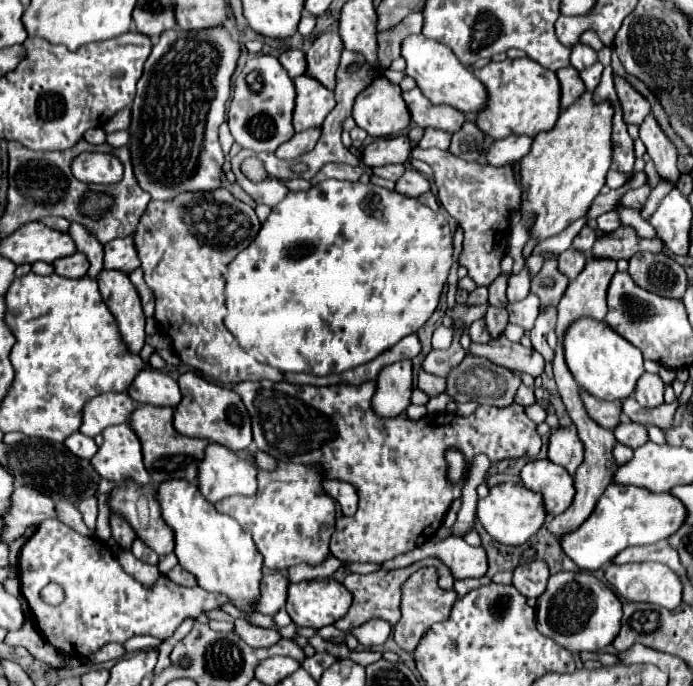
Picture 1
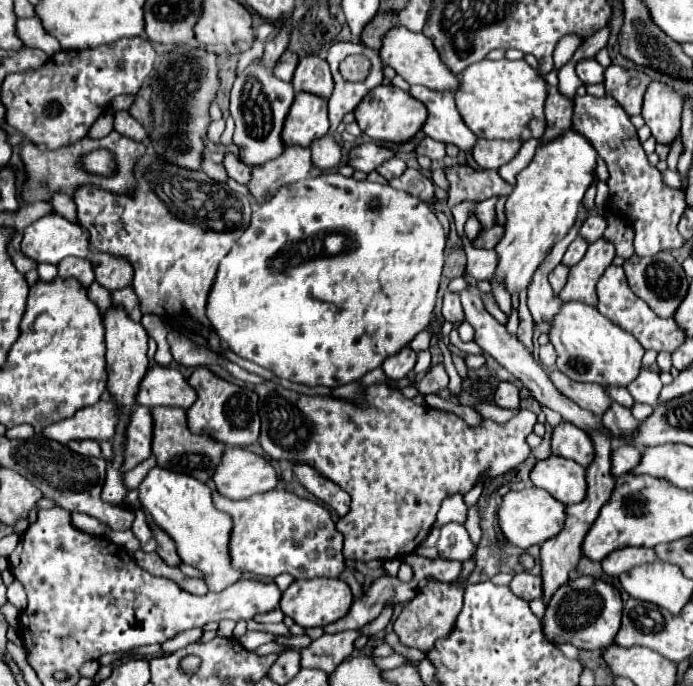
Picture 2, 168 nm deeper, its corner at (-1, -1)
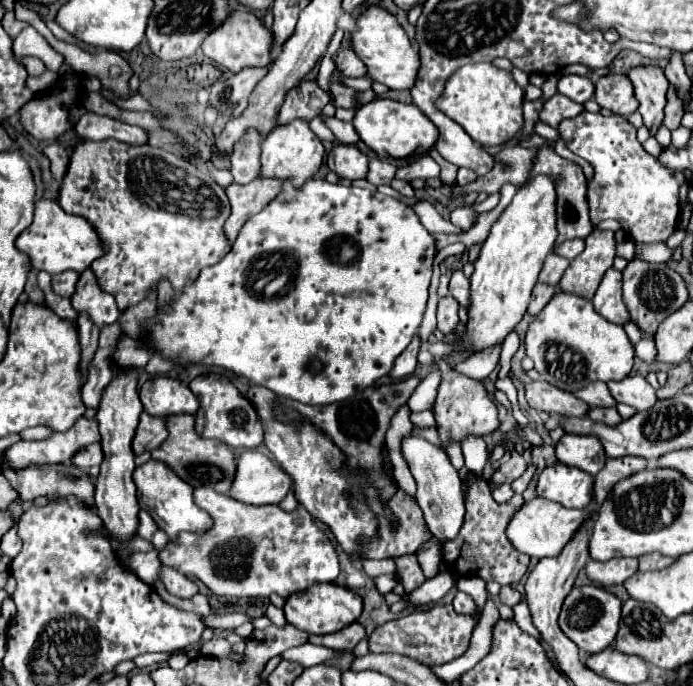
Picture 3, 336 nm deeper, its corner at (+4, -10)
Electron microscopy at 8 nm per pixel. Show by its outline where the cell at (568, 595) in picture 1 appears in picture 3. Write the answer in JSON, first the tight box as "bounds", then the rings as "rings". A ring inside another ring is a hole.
{"bounds":[559,584,621,654],"rings":[[[589,584],[575,586],[567,594],[559,616],[559,626],[581,650],[585,650],[587,654],[595,654],[613,644],[619,630],[619,618],[621,618],[621,600],[615,594],[607,592],[605,588]]]}

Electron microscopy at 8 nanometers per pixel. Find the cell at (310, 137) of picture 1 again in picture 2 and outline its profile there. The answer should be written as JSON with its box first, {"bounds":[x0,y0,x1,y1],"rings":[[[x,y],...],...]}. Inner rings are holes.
{"bounds":[248,145,312,203],"rings":[[[298,145],[286,147],[280,157],[252,169],[252,179],[248,183],[248,189],[256,197],[256,201],[262,203],[268,191],[276,191],[282,185],[308,177],[310,167],[312,167],[310,149]]]}

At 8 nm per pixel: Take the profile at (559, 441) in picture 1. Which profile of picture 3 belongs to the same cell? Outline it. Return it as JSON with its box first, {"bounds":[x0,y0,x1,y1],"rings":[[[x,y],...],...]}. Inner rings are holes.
{"bounds":[557,434,607,476],"rings":[[[565,434],[557,442],[557,458],[569,466],[579,466],[581,470],[595,476],[607,460],[607,454],[601,442],[595,436],[579,436],[579,434]]]}

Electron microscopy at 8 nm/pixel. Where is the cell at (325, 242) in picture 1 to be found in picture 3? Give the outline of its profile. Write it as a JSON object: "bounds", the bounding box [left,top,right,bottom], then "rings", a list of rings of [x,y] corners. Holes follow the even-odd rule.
{"bounds":[139,180,435,406],"rings":[[[309,180],[309,182],[305,182],[305,186],[301,190],[293,190],[293,188],[281,190],[259,214],[249,218],[245,222],[245,226],[241,228],[233,248],[219,264],[201,270],[199,276],[193,282],[189,282],[183,288],[183,292],[163,312],[157,312],[153,318],[147,318],[141,324],[139,342],[151,354],[159,352],[163,358],[171,360],[173,364],[219,366],[219,368],[235,372],[237,376],[245,376],[249,382],[269,388],[277,396],[285,396],[289,400],[297,400],[303,404],[319,404],[319,406],[335,404],[335,402],[355,396],[357,392],[365,390],[379,378],[387,376],[389,370],[393,368],[395,358],[407,348],[407,344],[411,342],[413,334],[417,332],[417,328],[423,320],[423,312],[425,312],[425,304],[427,304],[427,290],[429,290],[429,282],[431,282],[431,274],[433,274],[433,258],[435,258],[433,236],[419,222],[417,214],[401,200],[383,196],[381,192],[361,190],[355,186],[329,184],[327,180]],[[333,238],[341,238],[341,240],[353,244],[357,250],[357,256],[345,264],[327,262],[325,254],[329,254],[327,246]]]}

